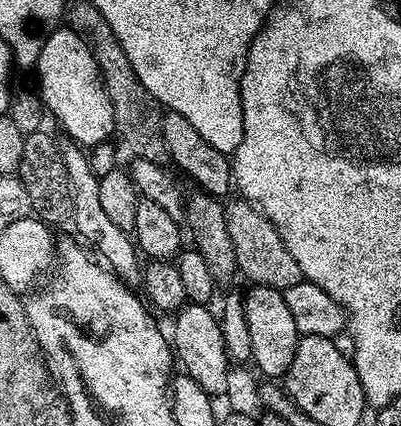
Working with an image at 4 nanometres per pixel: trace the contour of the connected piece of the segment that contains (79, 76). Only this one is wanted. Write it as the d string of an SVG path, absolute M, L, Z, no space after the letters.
M66 25L52 30L43 43L36 64L40 83L40 101L56 117L75 144L86 149L109 140L115 132L114 109L106 93L100 68L94 62L89 45Z

